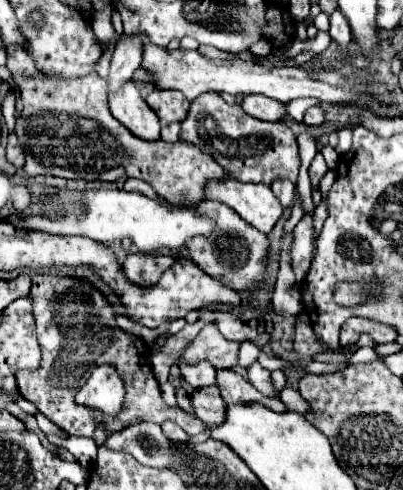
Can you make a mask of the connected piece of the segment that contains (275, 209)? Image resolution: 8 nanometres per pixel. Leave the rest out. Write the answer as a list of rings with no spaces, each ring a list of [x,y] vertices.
[[[215,178],[207,182],[205,200],[219,200],[227,204],[263,234],[269,234],[283,214],[283,208],[269,186],[245,184],[235,178]]]

